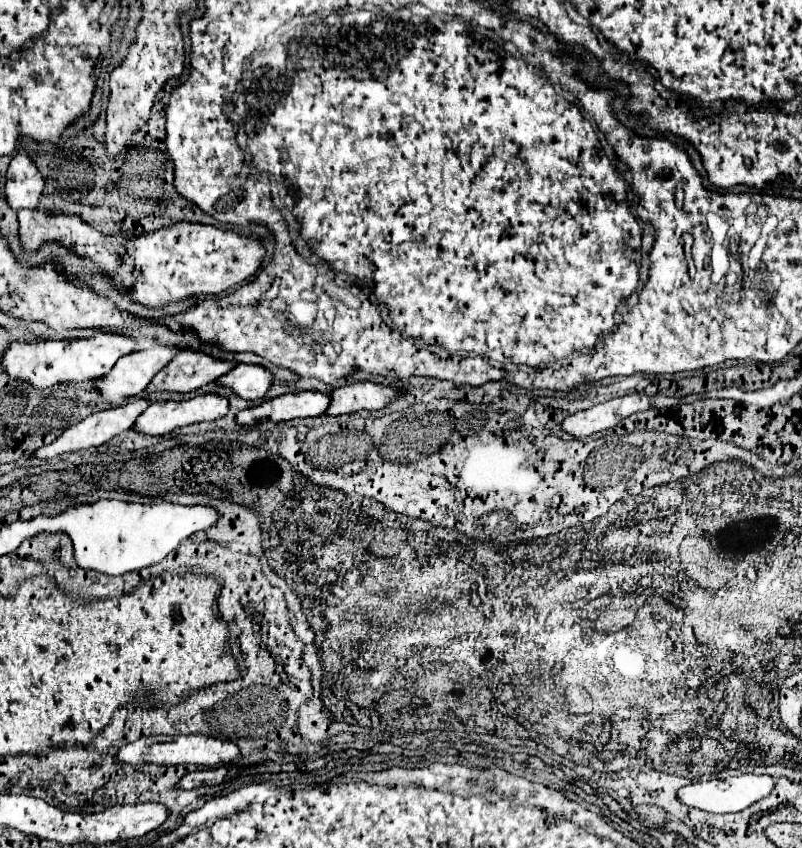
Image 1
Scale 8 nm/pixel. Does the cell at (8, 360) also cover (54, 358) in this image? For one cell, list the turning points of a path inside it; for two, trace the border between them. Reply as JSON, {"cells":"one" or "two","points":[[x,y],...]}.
{"cells":"one","points":[[31,362]]}

